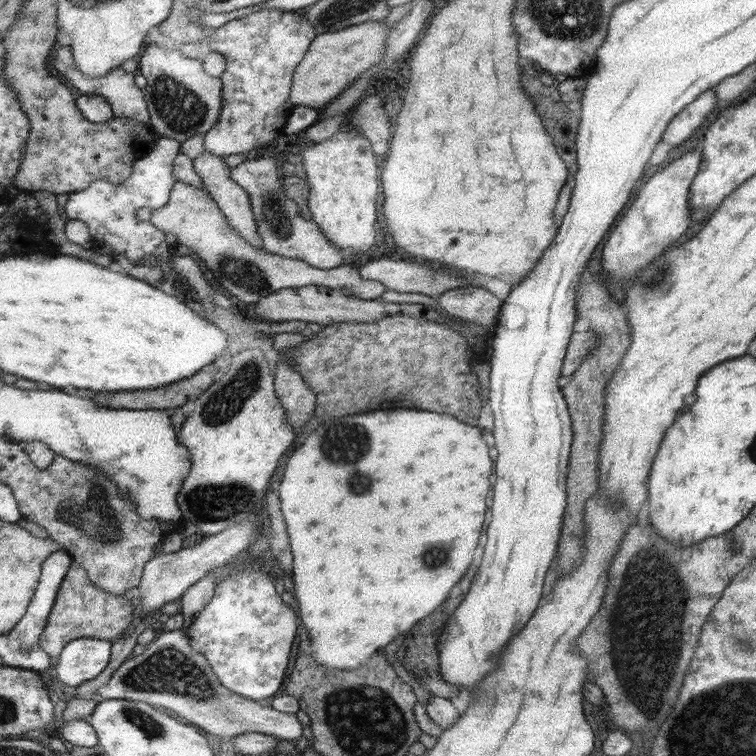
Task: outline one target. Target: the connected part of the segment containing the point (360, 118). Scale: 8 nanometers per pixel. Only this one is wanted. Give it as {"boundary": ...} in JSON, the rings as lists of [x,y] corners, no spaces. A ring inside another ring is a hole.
{"boundary":[[[370,94],[358,103],[360,104],[355,106],[350,124],[354,127],[353,131],[358,131],[369,139],[373,144],[373,150],[381,157],[388,150],[392,138],[388,116],[384,114],[378,96]]]}

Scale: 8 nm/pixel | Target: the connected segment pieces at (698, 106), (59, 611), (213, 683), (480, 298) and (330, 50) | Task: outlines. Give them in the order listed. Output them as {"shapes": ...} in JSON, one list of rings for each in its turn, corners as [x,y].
{"shapes":[[[[707,90],[693,104],[686,106],[682,113],[673,118],[662,141],[668,146],[678,146],[684,140],[688,140],[696,132],[696,128],[700,128],[700,124],[712,112],[716,103],[714,90]]],[[[76,562],[70,564],[70,570],[62,584],[62,594],[58,594],[58,606],[54,606],[54,618],[50,618],[50,630],[46,630],[46,650],[50,650],[51,662],[56,664],[62,650],[71,641],[78,638],[96,638],[117,641],[128,630],[134,608],[124,595],[111,596],[100,591],[90,583],[87,572]]],[[[182,629],[162,633],[146,646],[145,652],[123,662],[108,683],[97,688],[97,694],[108,700],[124,698],[168,708],[216,736],[232,738],[238,734],[258,733],[274,736],[280,741],[296,740],[303,736],[303,725],[296,715],[283,714],[272,706],[260,706],[254,700],[226,690],[226,686],[222,686],[221,680],[214,674],[209,660],[193,650],[185,635]]],[[[474,285],[446,291],[435,299],[440,308],[448,314],[461,321],[470,321],[480,327],[486,327],[490,331],[496,326],[503,305],[503,301],[496,298],[492,292]]],[[[372,20],[338,32],[325,32],[314,37],[309,52],[293,74],[289,106],[292,108],[304,106],[319,111],[326,108],[362,73],[378,65],[378,61],[382,61],[388,37],[390,37],[390,26],[386,26],[386,20],[376,20],[376,22]]]]}

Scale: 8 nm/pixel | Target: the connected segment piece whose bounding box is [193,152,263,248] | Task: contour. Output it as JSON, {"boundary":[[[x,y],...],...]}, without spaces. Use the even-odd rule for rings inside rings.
{"boundary":[[[204,152],[193,161],[194,170],[202,183],[206,187],[207,192],[212,196],[214,202],[218,204],[226,218],[229,219],[230,226],[234,228],[244,240],[250,242],[250,246],[254,248],[263,248],[262,239],[257,233],[256,219],[252,215],[252,205],[248,193],[230,178],[230,167],[222,161],[222,156]]]}

